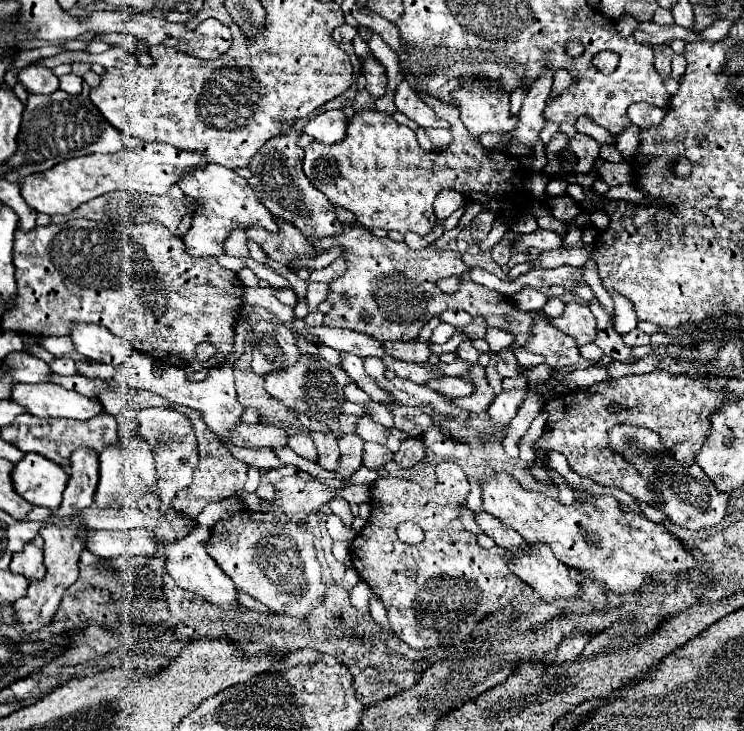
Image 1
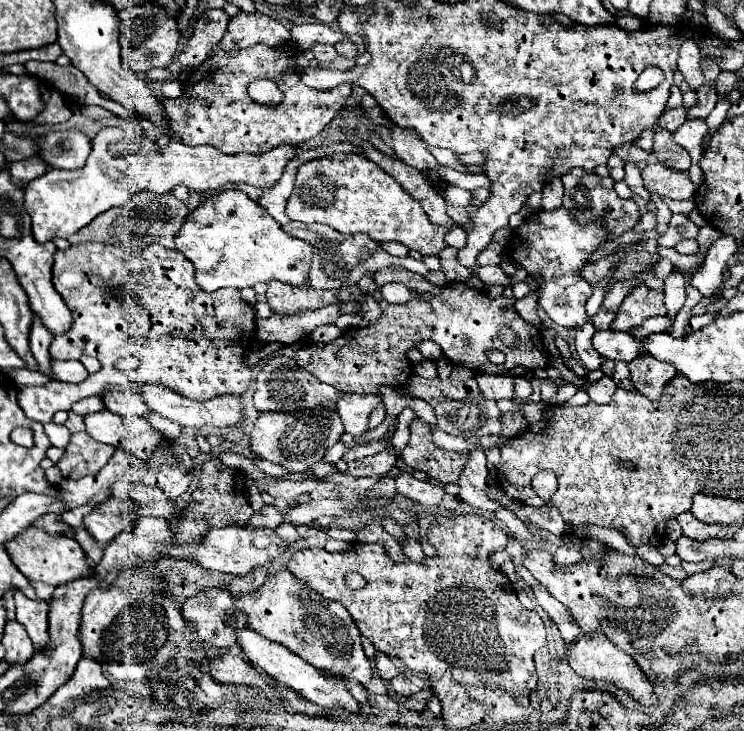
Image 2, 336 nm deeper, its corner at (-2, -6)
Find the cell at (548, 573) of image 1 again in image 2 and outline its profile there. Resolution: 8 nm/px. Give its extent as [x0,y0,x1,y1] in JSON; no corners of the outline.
[567,633,659,707]

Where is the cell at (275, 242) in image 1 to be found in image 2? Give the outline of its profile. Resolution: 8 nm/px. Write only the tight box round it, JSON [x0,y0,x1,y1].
[265,281,337,315]

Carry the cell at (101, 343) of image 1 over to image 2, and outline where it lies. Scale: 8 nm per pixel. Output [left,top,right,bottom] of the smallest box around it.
[141,385,243,429]

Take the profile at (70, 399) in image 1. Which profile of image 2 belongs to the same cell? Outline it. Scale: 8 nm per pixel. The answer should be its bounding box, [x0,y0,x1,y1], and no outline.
[85,411,165,461]

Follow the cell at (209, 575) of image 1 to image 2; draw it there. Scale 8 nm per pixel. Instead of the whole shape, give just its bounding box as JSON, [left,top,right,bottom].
[237,627,359,713]

